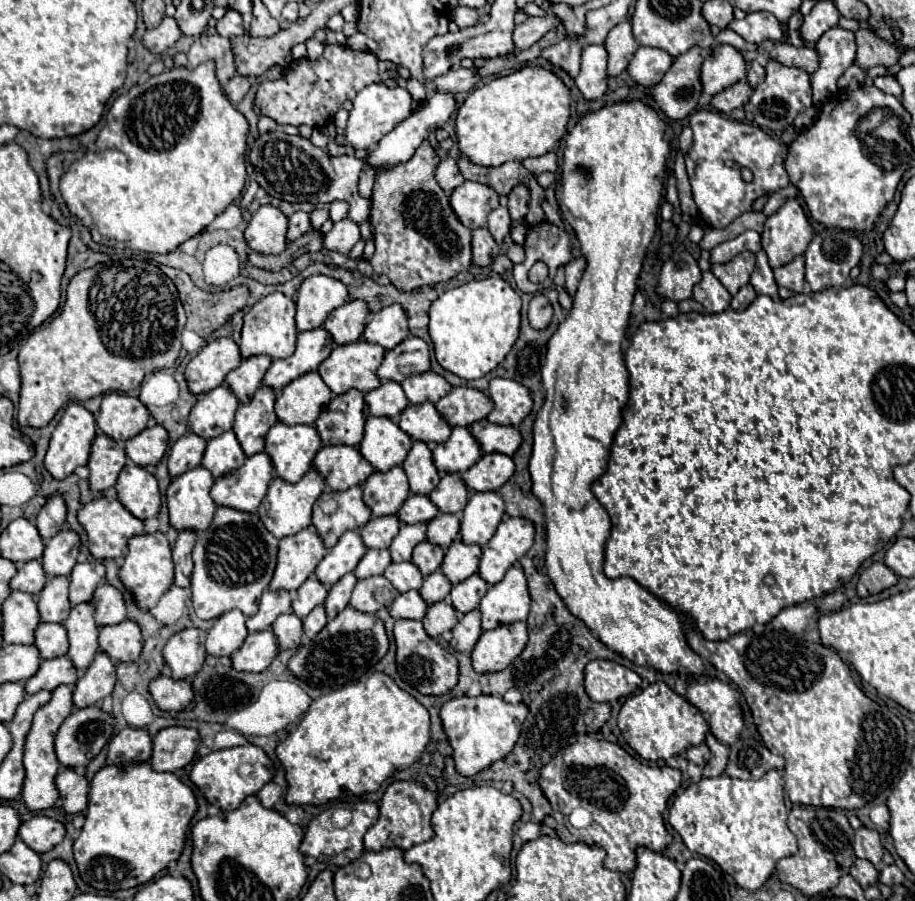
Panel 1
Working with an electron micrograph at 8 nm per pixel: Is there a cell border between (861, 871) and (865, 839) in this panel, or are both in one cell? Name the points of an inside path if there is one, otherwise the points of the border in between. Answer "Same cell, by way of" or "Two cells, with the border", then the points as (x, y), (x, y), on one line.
Two cells, with the border (857, 858), (869, 860), (870, 862), (872, 862), (872, 864), (874, 864), (874, 866), (877, 869), (879, 869)

